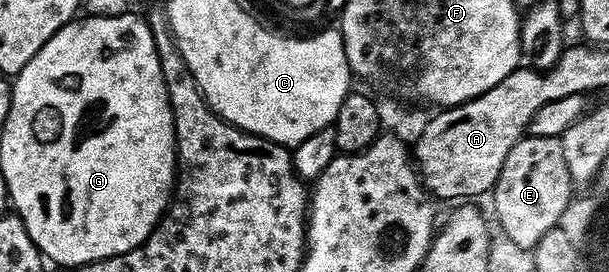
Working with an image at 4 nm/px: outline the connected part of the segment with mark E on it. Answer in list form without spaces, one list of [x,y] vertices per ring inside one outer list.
[[[522,136],[515,146],[511,146],[511,154],[507,154],[503,170],[499,170],[493,192],[500,231],[517,246],[532,250],[547,230],[560,225],[561,215],[575,196],[575,185],[563,158],[561,137]]]

